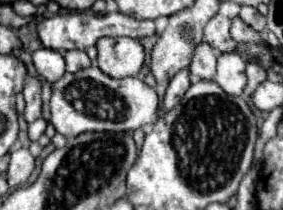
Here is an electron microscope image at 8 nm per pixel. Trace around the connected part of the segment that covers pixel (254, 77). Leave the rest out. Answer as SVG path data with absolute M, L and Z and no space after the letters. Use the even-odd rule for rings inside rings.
M250 62L248 64L248 68L246 68L246 76L248 76L248 84L246 84L246 88L244 88L244 98L248 98L254 90L256 90L256 86L258 84L262 84L264 80L266 80L266 70L260 66L260 64L256 64L256 62Z

